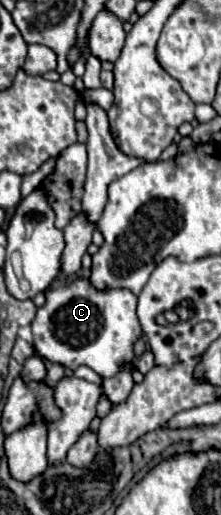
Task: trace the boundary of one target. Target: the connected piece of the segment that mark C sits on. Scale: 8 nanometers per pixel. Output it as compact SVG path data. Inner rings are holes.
M77 276L75 280L51 286L45 298L31 324L37 356L69 370L89 366L101 378L113 376L121 368L121 362L133 360L133 342L141 336L141 326L135 312L137 296L131 290L97 290L89 278Z

